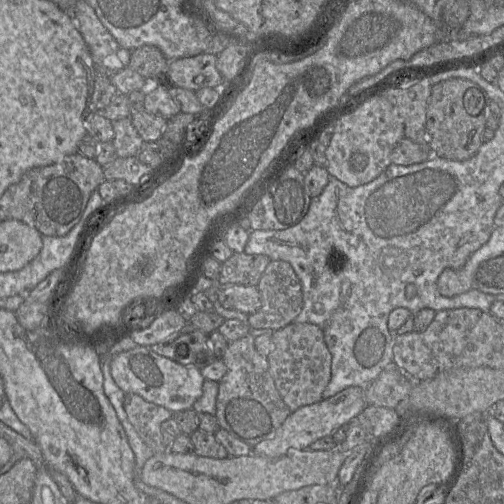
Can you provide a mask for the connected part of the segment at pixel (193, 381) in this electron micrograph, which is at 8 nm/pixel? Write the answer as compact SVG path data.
M150 347L138 348L117 354L111 362L111 375L125 393L137 394L148 402L163 406L173 413L193 409L203 393L205 378L195 366L185 366L161 356Z

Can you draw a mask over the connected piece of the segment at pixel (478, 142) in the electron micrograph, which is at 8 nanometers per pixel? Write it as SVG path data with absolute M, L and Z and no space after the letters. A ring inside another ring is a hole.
M452 78L432 85L426 114L428 150L432 156L454 161L473 157L482 145L490 102L479 85L466 79Z

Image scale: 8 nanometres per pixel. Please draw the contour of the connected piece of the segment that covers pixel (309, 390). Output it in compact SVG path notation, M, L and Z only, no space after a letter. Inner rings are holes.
M293 322L274 331L272 342L273 350L267 357L270 373L290 411L322 400L331 379L332 363L323 330L315 324Z

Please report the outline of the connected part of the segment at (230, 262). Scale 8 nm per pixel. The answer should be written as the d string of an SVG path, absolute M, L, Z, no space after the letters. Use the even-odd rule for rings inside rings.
M236 253L222 263L216 283L227 285L257 286L271 259L262 254Z

